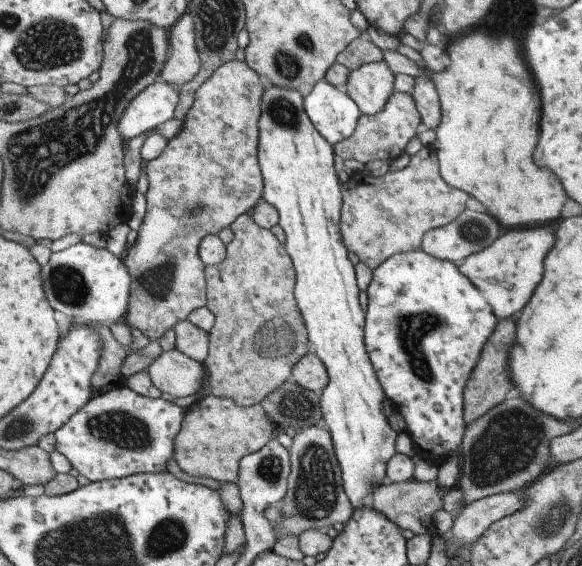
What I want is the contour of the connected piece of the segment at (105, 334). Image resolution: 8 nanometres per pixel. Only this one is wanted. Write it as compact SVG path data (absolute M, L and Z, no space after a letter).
M95 323L87 325L97 329L104 340L104 356L96 376L92 379L95 398L97 395L102 395L117 387L123 387L123 380L121 380L119 372L121 372L121 366L125 362L127 348L115 338L109 324Z

